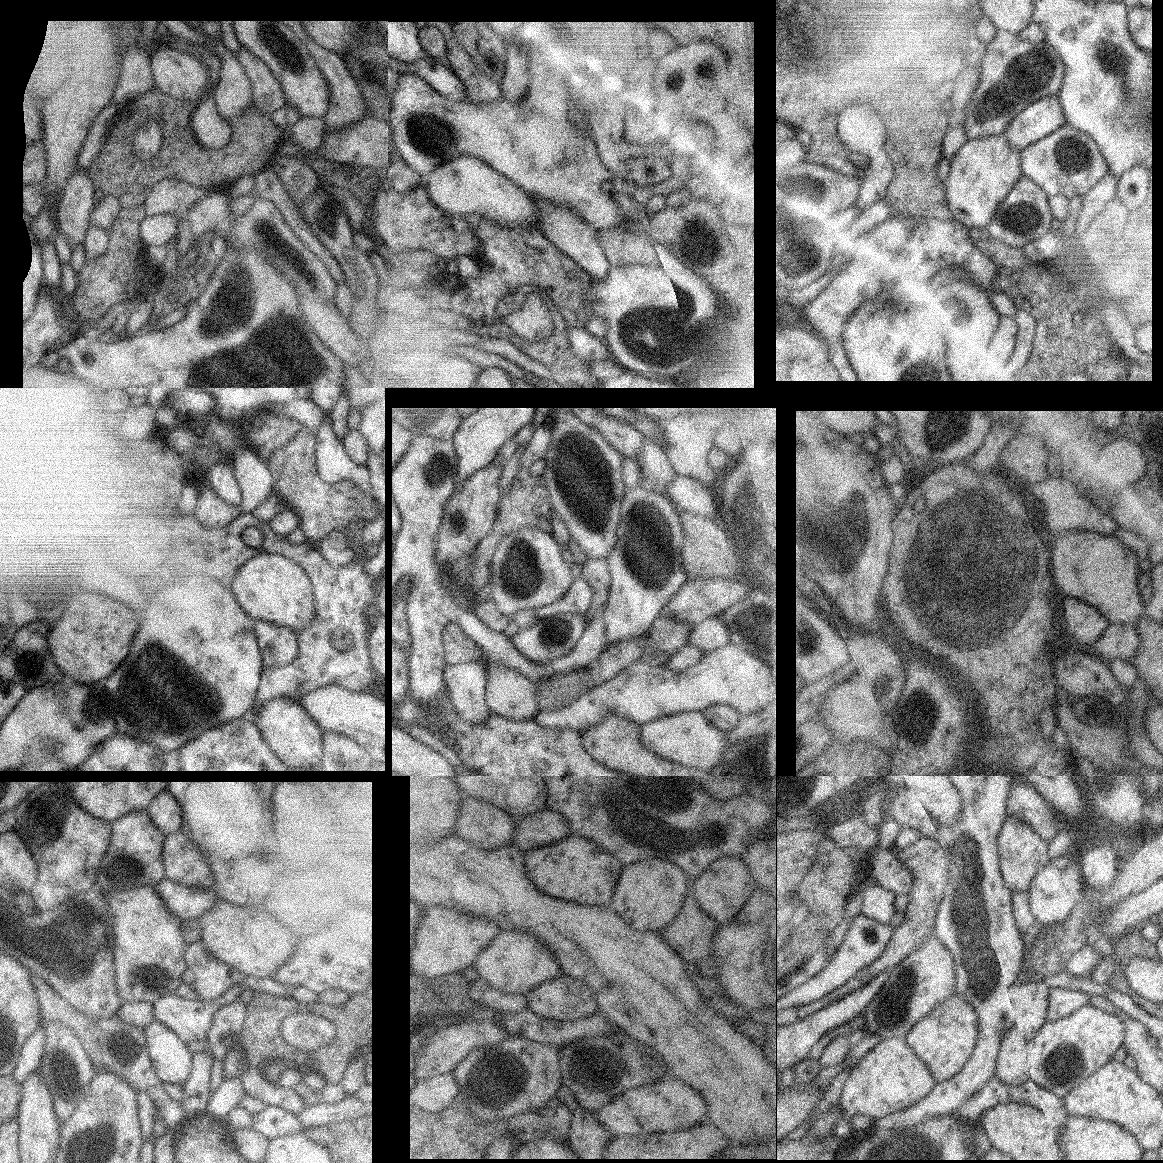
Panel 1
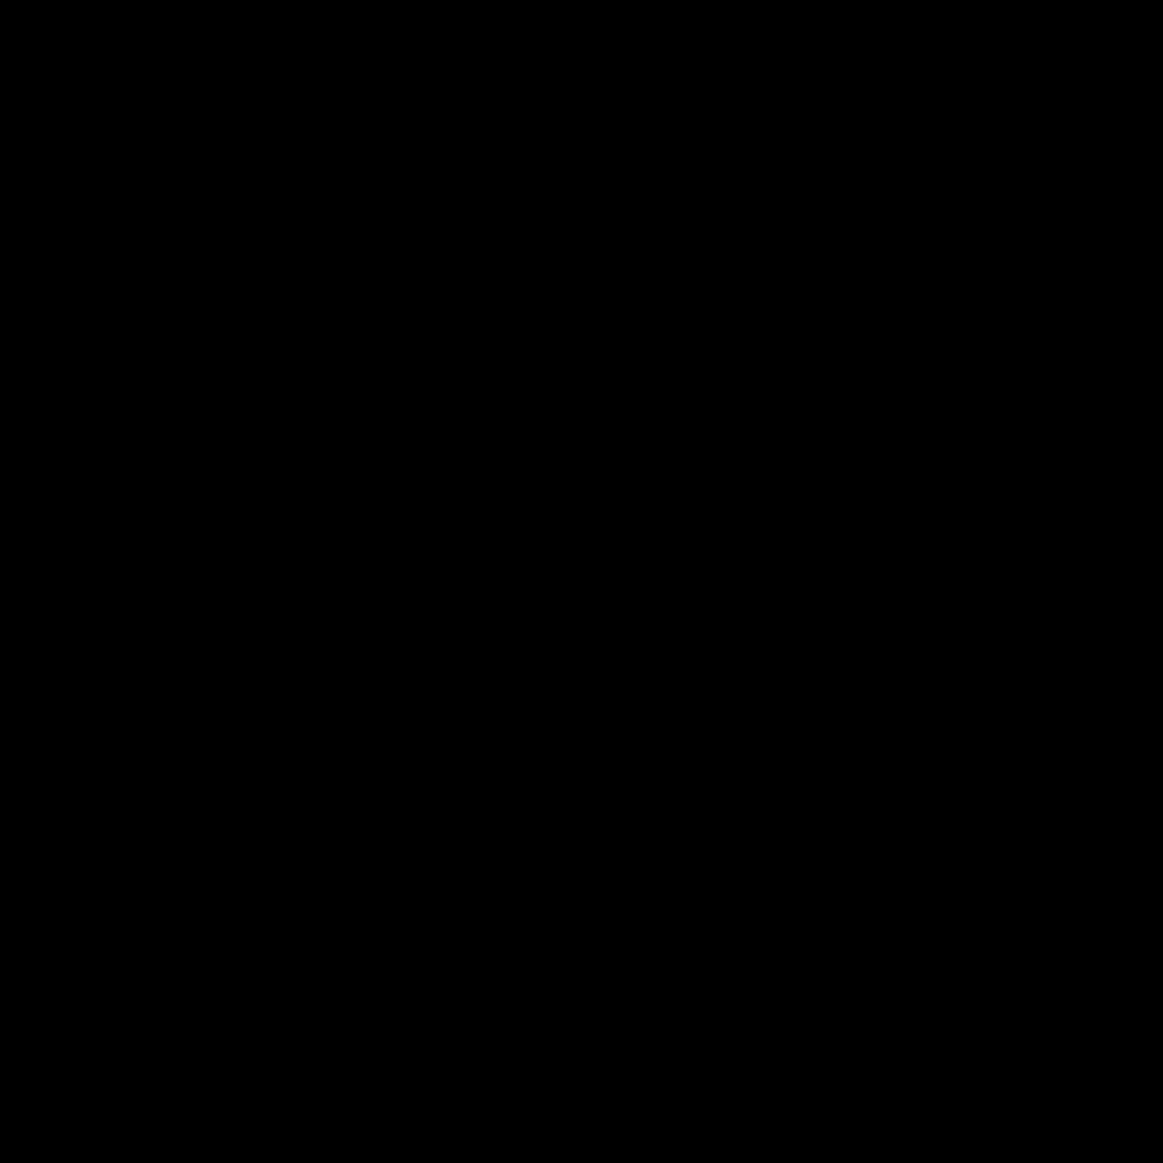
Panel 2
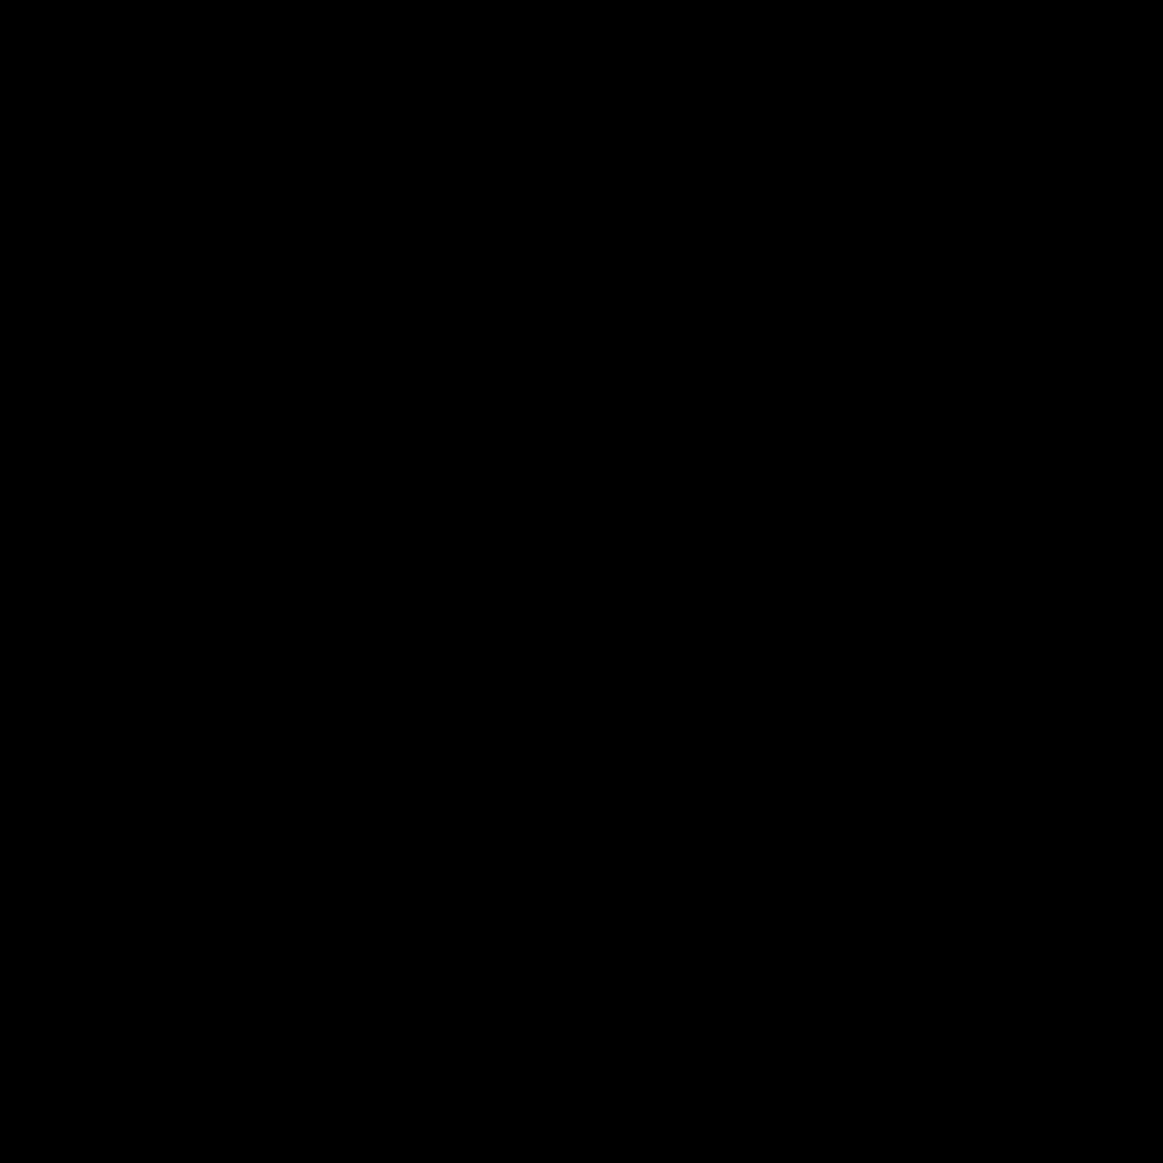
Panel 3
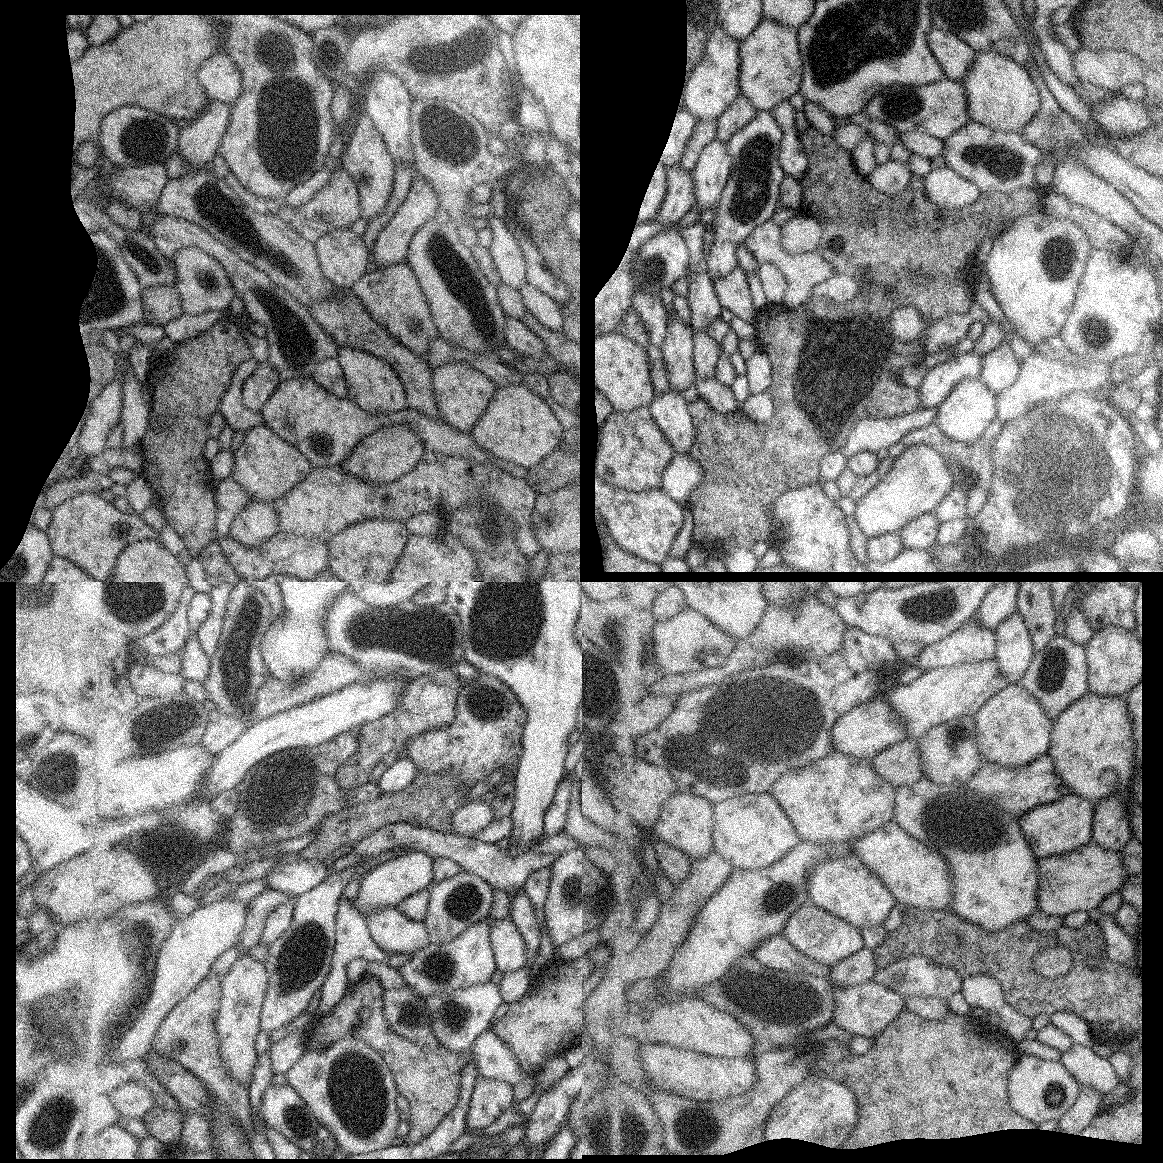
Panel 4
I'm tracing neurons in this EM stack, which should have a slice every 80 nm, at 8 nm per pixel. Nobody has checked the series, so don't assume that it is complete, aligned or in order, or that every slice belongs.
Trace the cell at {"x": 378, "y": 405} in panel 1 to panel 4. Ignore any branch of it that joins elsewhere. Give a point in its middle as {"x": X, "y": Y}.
{"x": 508, "y": 947}

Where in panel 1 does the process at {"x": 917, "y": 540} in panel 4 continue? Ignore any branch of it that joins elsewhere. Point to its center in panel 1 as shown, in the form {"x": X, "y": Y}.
{"x": 1086, "y": 624}

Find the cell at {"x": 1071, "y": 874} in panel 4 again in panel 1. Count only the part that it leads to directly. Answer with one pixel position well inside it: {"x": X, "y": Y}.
{"x": 248, "y": 939}

